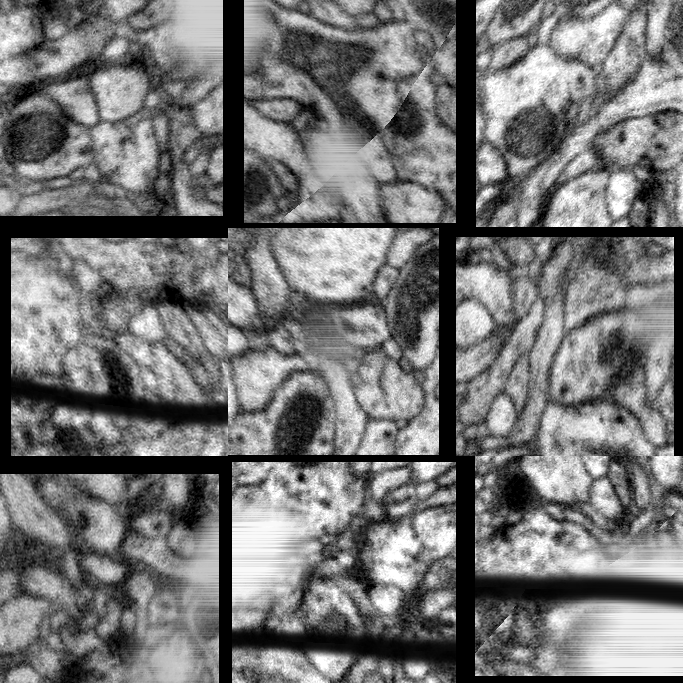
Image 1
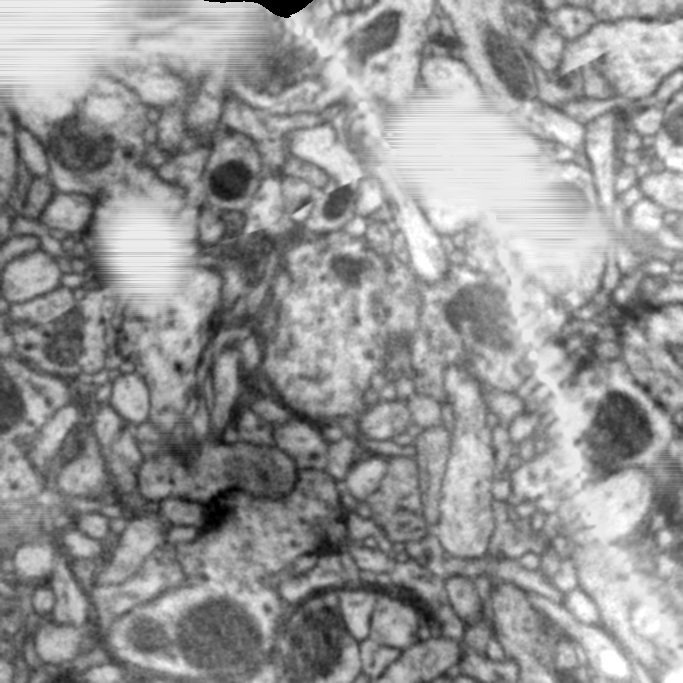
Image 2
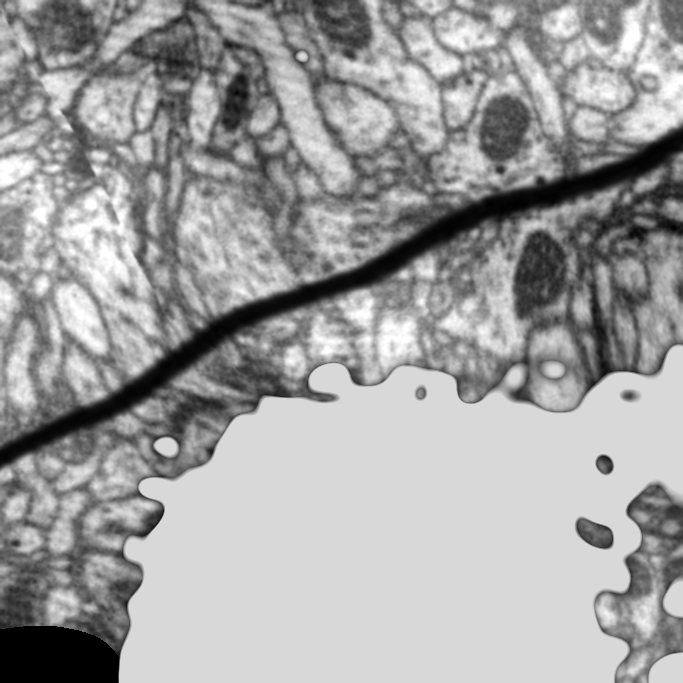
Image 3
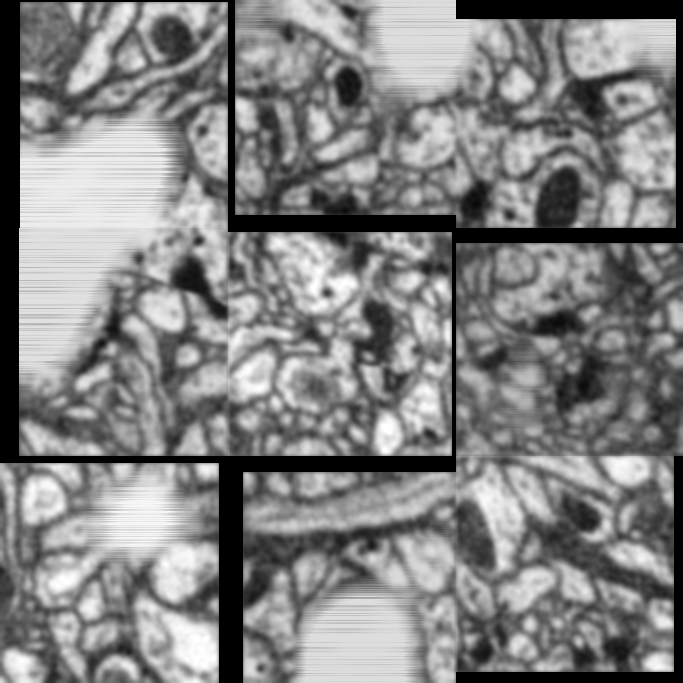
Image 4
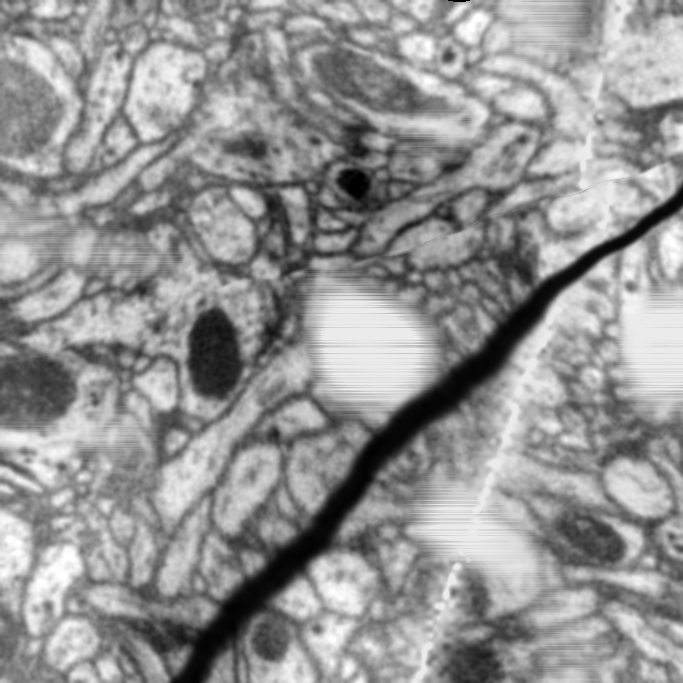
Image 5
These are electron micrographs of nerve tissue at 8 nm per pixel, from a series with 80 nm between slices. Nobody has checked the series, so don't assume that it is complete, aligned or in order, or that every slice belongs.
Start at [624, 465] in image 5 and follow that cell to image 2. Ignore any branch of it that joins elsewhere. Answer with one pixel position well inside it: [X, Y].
[623, 504]

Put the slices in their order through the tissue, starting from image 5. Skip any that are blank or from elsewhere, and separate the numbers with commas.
5, 4, 1, 3, 2

